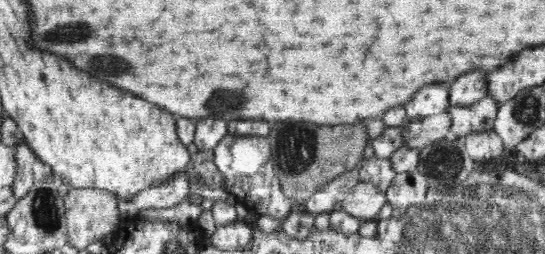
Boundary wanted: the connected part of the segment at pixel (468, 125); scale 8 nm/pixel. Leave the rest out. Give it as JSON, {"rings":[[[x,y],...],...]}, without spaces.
{"rings":[[[488,95],[470,107],[449,106],[447,114],[452,125],[450,135],[466,138],[472,133],[488,132],[494,129],[499,104]]]}

